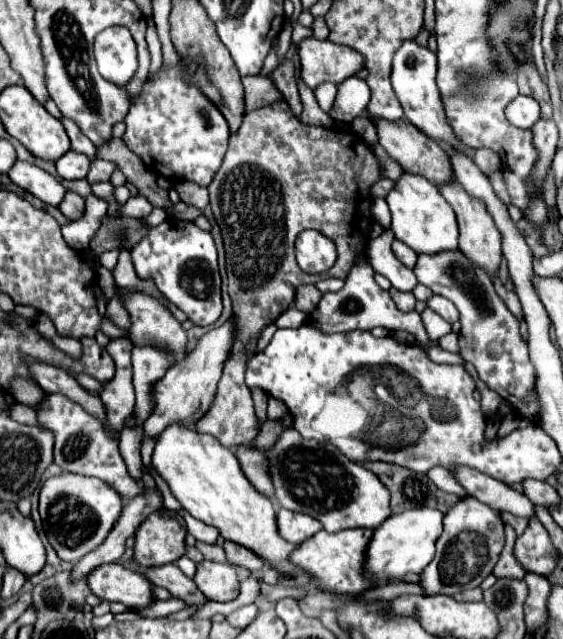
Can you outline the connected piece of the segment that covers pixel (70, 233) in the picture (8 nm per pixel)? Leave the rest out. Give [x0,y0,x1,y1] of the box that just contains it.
[61,195,107,253]

